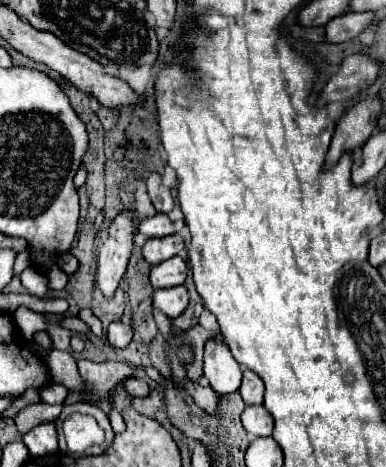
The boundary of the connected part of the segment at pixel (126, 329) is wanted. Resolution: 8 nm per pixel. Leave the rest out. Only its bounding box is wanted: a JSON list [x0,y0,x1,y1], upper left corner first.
[106,322,132,348]

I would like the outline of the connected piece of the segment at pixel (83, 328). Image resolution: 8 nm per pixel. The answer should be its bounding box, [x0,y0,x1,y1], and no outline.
[60,318,88,332]

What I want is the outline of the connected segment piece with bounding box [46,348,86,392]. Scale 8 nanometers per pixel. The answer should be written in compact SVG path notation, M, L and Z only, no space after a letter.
M50 350L48 358L46 358L46 366L50 372L50 380L56 384L64 384L68 390L80 390L86 388L84 380L78 374L76 368L76 360L72 358L70 352L62 352L62 350Z

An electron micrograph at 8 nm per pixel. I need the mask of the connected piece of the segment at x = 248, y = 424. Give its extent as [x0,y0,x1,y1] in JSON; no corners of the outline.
[242,404,274,436]

